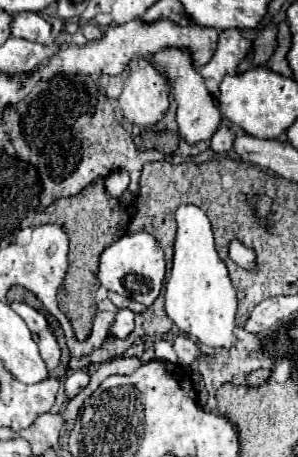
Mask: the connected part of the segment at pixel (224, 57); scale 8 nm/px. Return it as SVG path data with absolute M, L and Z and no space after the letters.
M223 30L219 34L217 52L213 54L211 62L203 68L199 68L199 74L205 80L205 86L215 96L219 94L219 82L227 74L235 74L237 64L245 58L245 54L251 50L251 40L241 38L237 30Z

